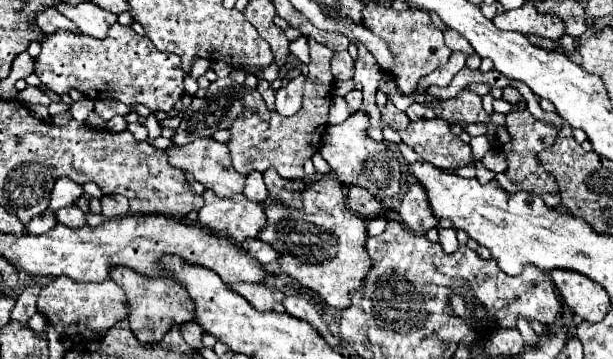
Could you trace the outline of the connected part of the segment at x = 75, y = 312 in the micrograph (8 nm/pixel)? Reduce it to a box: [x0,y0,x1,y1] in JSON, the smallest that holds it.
[38,277,128,337]

